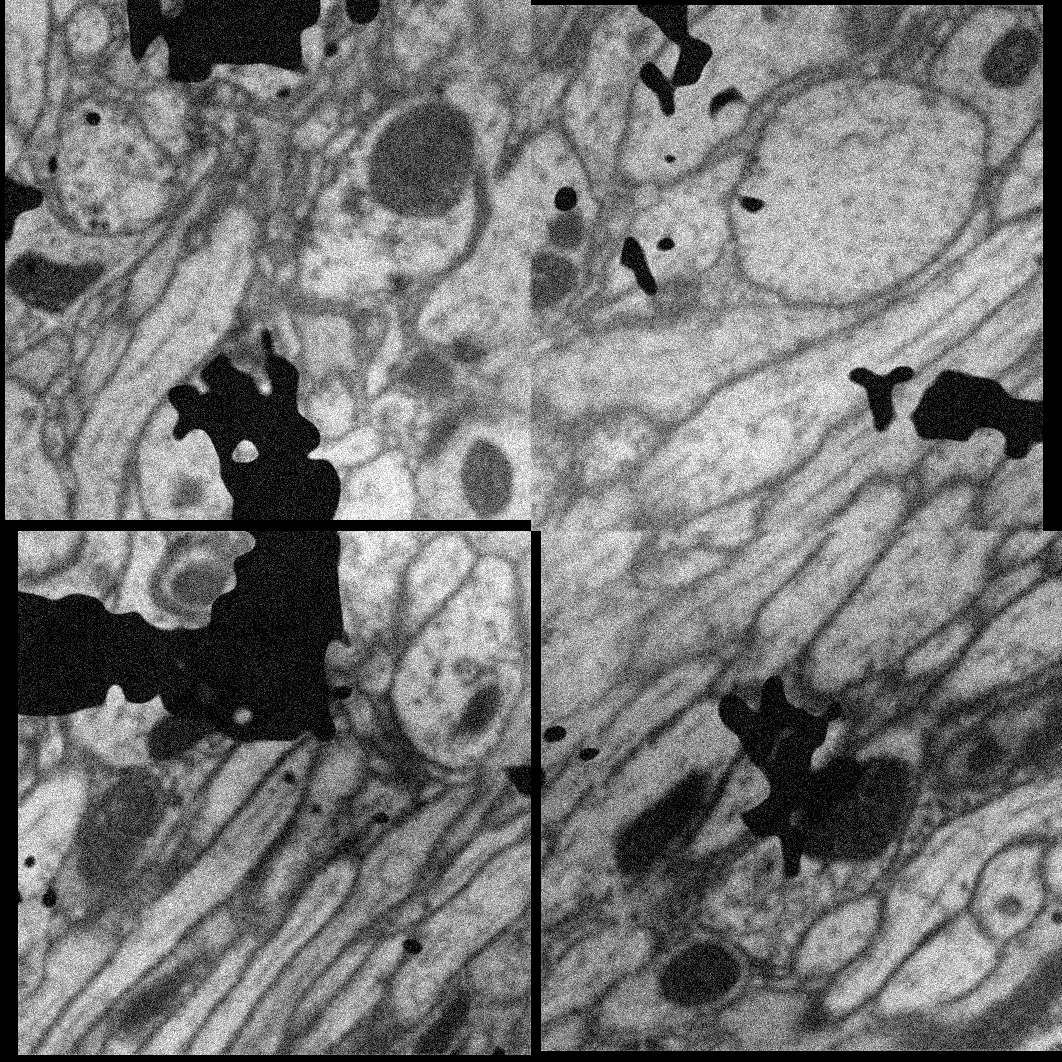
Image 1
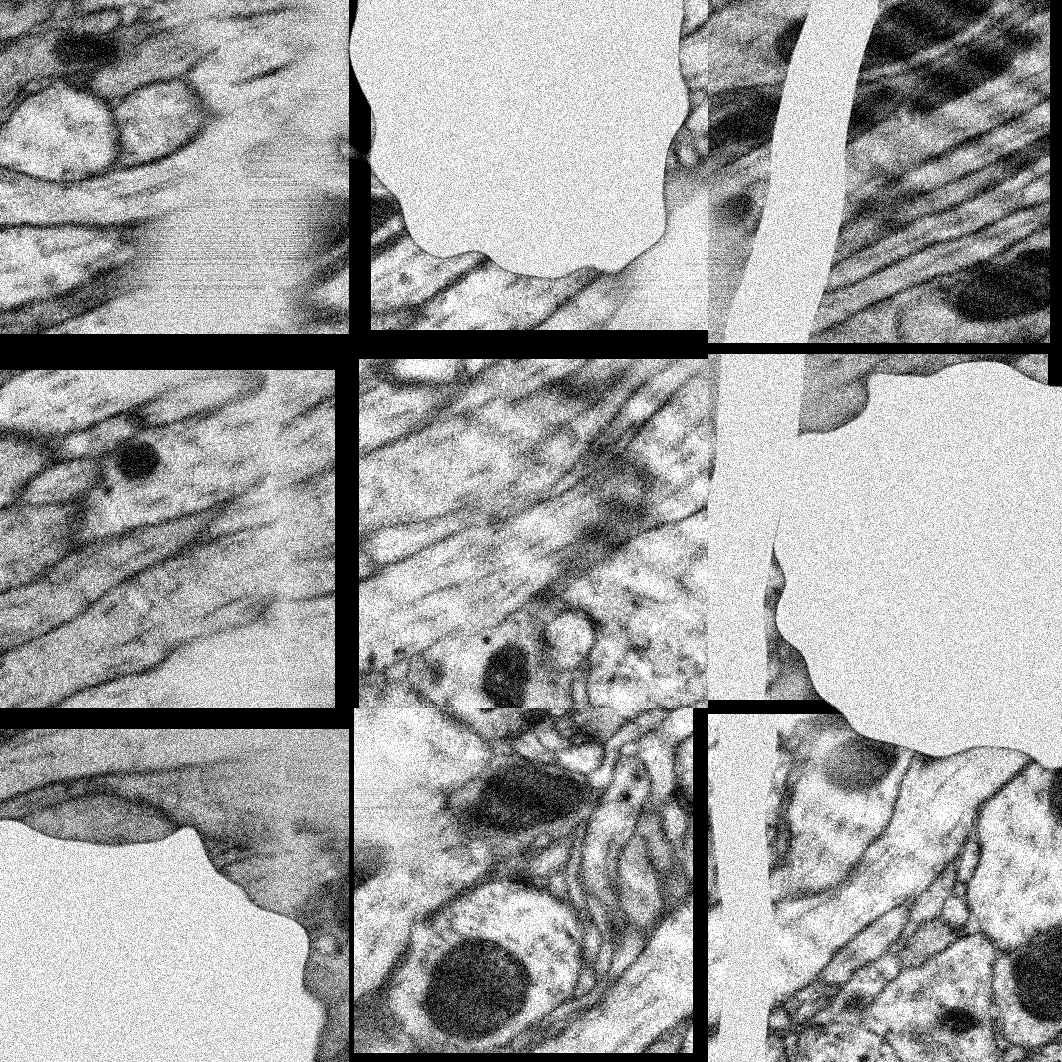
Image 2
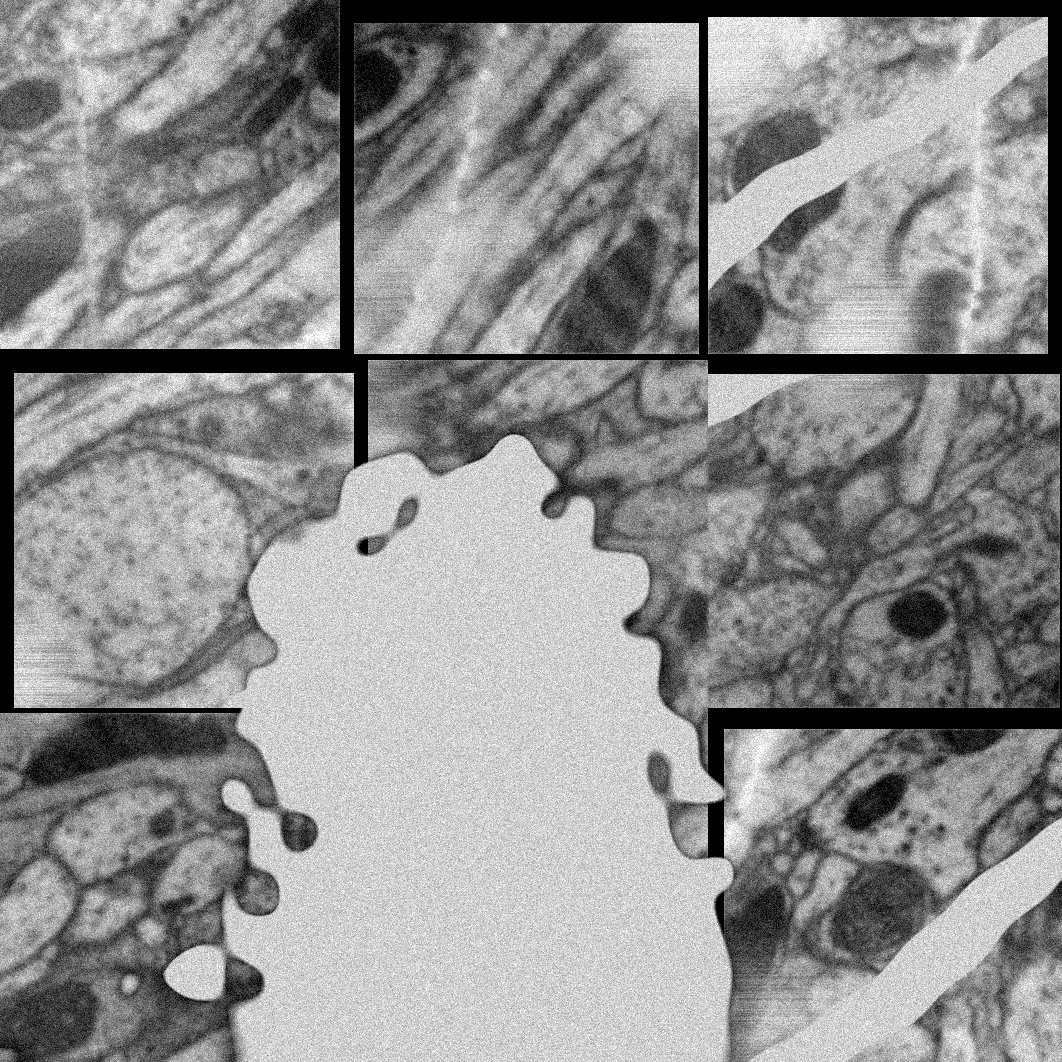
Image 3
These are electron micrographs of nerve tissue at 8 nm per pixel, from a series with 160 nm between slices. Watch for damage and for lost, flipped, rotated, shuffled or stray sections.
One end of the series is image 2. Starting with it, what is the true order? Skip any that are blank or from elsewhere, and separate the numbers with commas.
2, 1, 3

